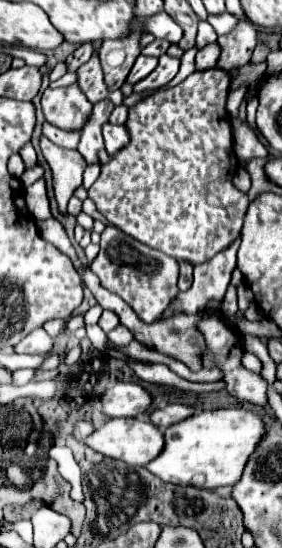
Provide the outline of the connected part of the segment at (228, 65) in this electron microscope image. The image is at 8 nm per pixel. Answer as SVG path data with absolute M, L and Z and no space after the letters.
M238 21L230 33L218 37L218 45L222 47L222 55L216 67L224 71L240 69L250 61L256 47L256 29L246 21Z

